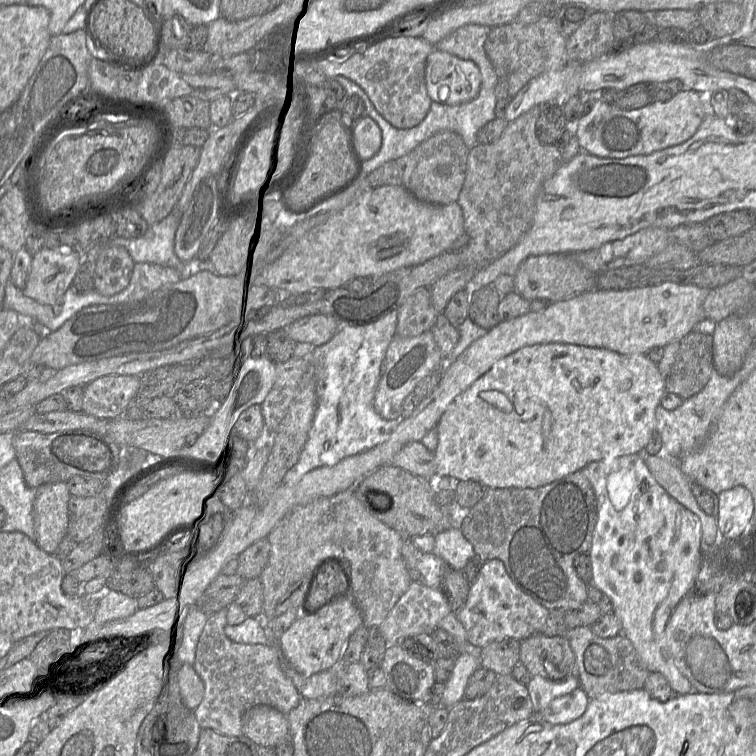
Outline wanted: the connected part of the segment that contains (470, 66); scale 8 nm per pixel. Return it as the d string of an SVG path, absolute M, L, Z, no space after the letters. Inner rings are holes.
M434 49L427 58L425 81L432 102L454 106L478 96L481 73L474 62Z

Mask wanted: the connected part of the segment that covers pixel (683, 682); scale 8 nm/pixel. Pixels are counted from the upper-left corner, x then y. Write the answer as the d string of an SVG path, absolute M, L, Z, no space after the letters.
M644 453L594 461L582 469L597 500L597 522L589 552L592 585L605 593L613 603L613 612L641 662L651 673L665 676L675 695L693 692L690 681L675 666L665 638L667 622L679 604L689 594L702 570L700 565L702 525L699 517L673 499L662 488L644 462Z

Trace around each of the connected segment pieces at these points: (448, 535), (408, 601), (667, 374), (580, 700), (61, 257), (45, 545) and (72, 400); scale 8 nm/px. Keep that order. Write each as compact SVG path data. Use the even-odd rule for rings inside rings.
M450 528L437 534L433 554L458 572L461 572L470 560L476 558L473 546L459 528Z
M412 582L406 593L399 599L390 614L379 627L386 646L398 645L405 638L418 634L432 634L440 621L452 613L452 607L441 589L433 589Z
M692 331L664 347L662 360L657 364L665 380L666 391L688 399L703 389L713 372L713 335Z
M581 688L554 699L546 708L536 713L536 718L551 724L566 724L580 717L590 698Z
M43 247L33 255L31 271L22 292L40 303L50 304L58 313L62 296L72 285L82 264L82 250Z
M66 482L40 485L34 499L34 540L49 554L56 554L69 528L69 500Z
M106 374L85 386L70 386L63 394L66 408L82 411L97 418L115 418L135 397L140 387L138 374Z

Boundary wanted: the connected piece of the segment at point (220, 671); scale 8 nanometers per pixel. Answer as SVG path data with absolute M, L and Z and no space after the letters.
M223 609L209 615L200 636L196 661L193 666L204 682L205 692L202 702L194 710L194 714L202 729L212 729L225 736L242 737L244 736L243 718L248 711L257 706L269 706L288 715L300 704L302 696L284 673L275 643L248 645L233 642L225 634L226 614L227 609Z

